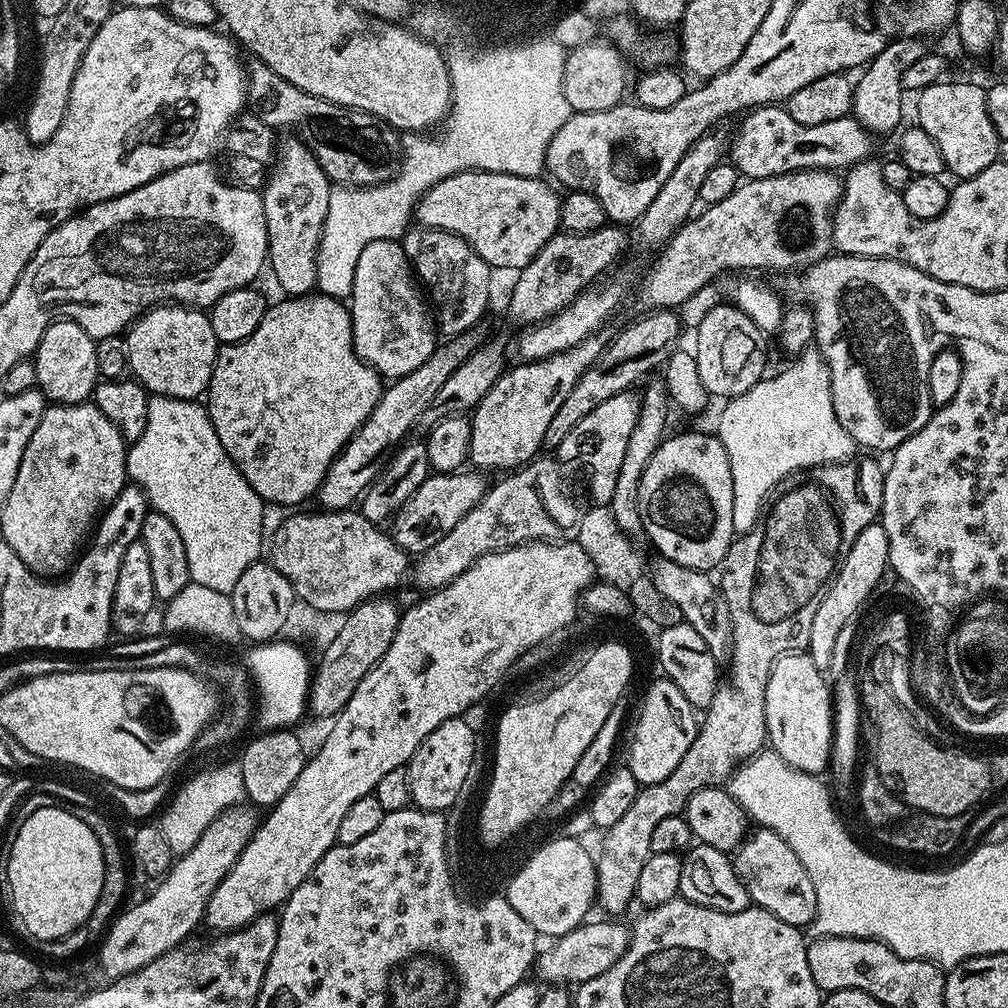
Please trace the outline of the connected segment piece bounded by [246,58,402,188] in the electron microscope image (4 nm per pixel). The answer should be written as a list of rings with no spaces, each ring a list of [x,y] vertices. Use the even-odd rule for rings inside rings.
[[[252,58],[249,61],[246,64],[248,100],[256,104],[264,104],[268,100],[268,108],[255,109],[256,117],[264,122],[266,126],[275,130],[281,130],[281,128],[294,130],[295,135],[299,136],[300,141],[314,154],[318,166],[322,166],[322,170],[333,185],[369,188],[375,184],[385,184],[388,180],[395,178],[396,173],[400,170],[402,144],[397,133],[385,124],[379,116],[372,116],[369,112],[359,112],[357,108],[331,104],[328,100],[318,98],[309,92],[303,92],[298,86],[294,86],[280,76],[276,76],[274,70],[270,70],[270,66],[266,66],[261,60]]]

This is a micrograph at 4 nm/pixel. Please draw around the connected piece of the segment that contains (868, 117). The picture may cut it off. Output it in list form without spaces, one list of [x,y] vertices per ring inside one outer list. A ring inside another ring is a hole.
[[[915,34],[907,35],[901,40],[889,39],[881,52],[859,73],[860,81],[858,79],[855,81],[852,112],[856,121],[873,134],[892,131],[895,133],[901,127],[900,119],[904,116],[904,99],[906,99],[902,74],[906,66],[910,66],[910,62],[918,62],[918,58],[922,58],[930,50],[929,45],[924,45],[927,43],[921,37]]]

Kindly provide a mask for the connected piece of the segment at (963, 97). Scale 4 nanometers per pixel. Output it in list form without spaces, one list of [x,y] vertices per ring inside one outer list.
[[[948,83],[926,86],[918,93],[915,123],[934,138],[934,146],[938,146],[942,154],[945,169],[953,172],[957,181],[969,180],[982,174],[986,166],[997,163],[1001,155],[1001,138],[994,130],[994,122],[990,122],[990,114],[986,114],[985,89],[976,84]]]

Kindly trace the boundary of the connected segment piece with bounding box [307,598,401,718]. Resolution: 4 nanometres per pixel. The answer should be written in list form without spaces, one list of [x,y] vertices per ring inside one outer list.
[[[369,598],[347,613],[338,638],[319,653],[320,665],[315,665],[308,694],[307,707],[311,715],[335,717],[344,704],[350,702],[354,690],[358,690],[358,682],[362,682],[382,654],[390,650],[390,642],[394,642],[394,634],[398,630],[401,609],[396,608],[394,601],[384,599],[388,598]]]

